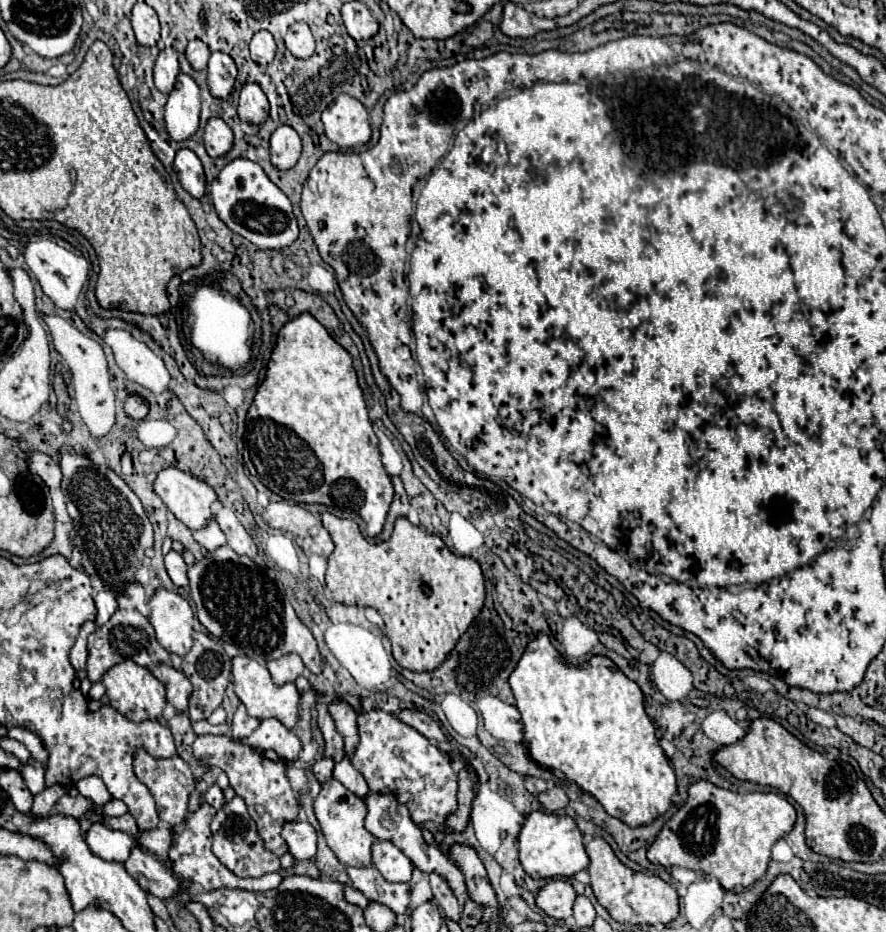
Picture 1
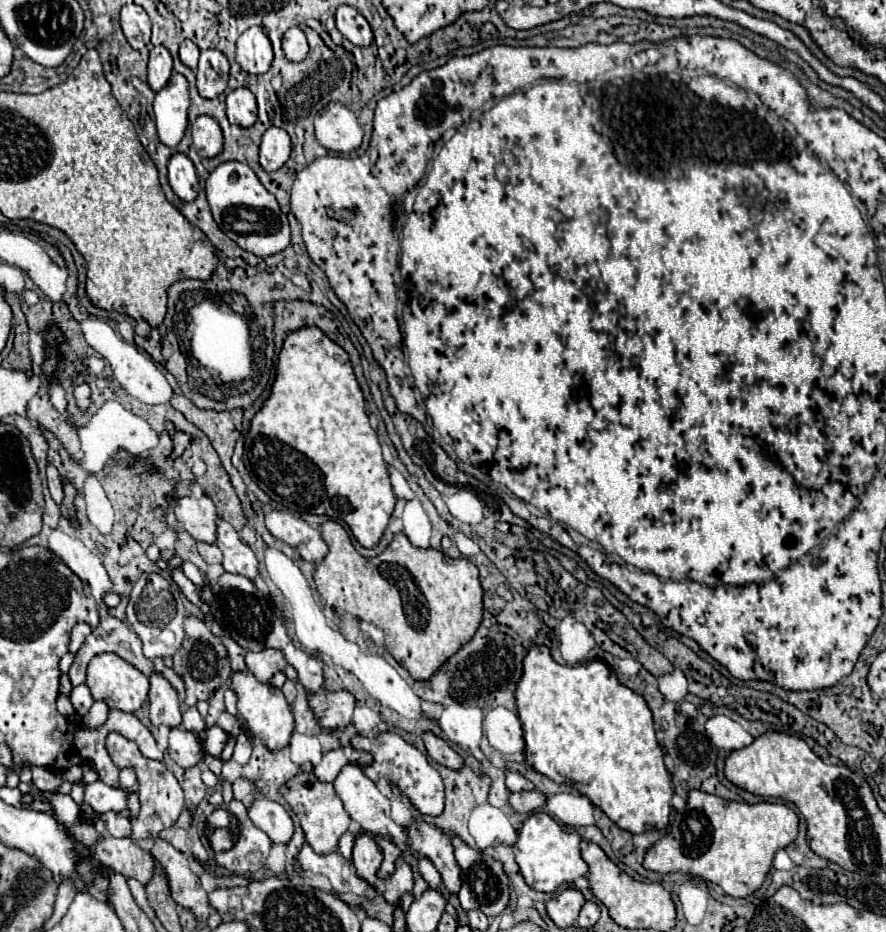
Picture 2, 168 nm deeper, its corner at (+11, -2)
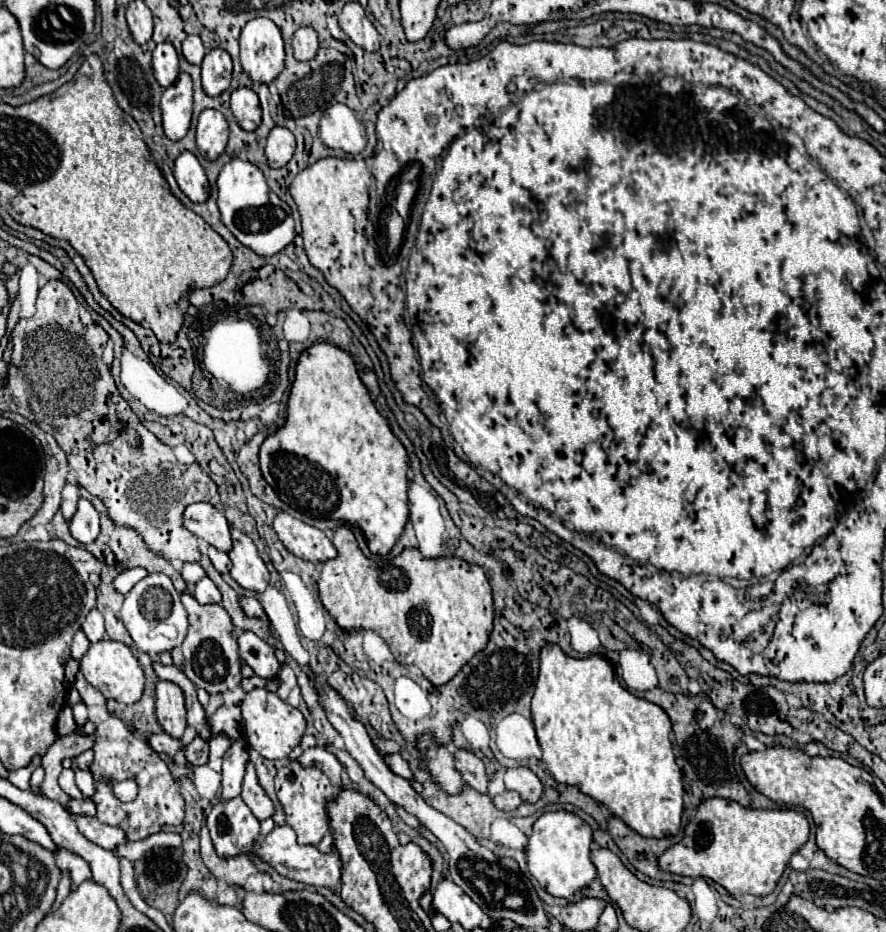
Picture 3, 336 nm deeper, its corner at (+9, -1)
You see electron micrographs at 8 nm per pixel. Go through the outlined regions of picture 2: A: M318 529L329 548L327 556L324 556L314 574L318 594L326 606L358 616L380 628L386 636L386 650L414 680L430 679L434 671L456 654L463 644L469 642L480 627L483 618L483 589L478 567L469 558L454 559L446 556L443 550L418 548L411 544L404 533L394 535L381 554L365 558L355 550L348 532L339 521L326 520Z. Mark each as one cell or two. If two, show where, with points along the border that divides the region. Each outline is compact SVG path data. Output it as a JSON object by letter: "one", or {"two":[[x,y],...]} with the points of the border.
{"A":"one"}

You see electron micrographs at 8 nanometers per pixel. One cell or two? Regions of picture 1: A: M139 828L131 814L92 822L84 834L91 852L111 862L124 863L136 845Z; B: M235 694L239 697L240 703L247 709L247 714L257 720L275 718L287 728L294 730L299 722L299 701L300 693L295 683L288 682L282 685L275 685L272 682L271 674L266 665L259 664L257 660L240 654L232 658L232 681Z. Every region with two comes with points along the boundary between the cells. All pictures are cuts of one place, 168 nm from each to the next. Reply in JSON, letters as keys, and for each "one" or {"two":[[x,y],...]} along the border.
{"A":{"two":[[103,820],[109,827],[125,831],[134,840]]},"B":"one"}

